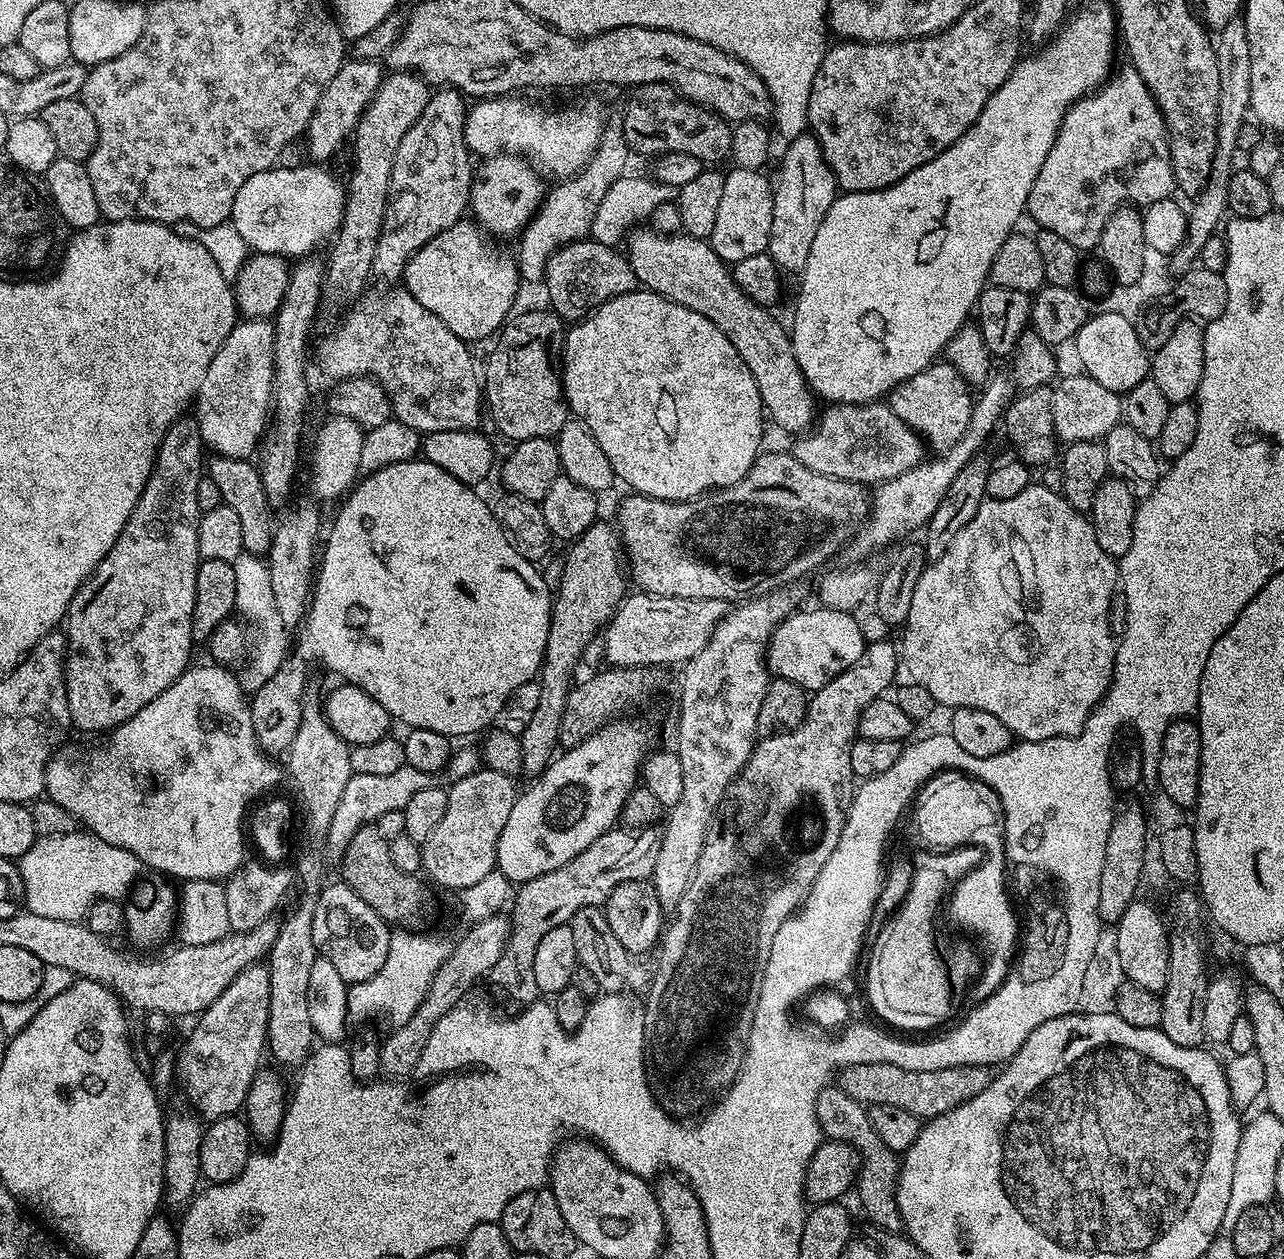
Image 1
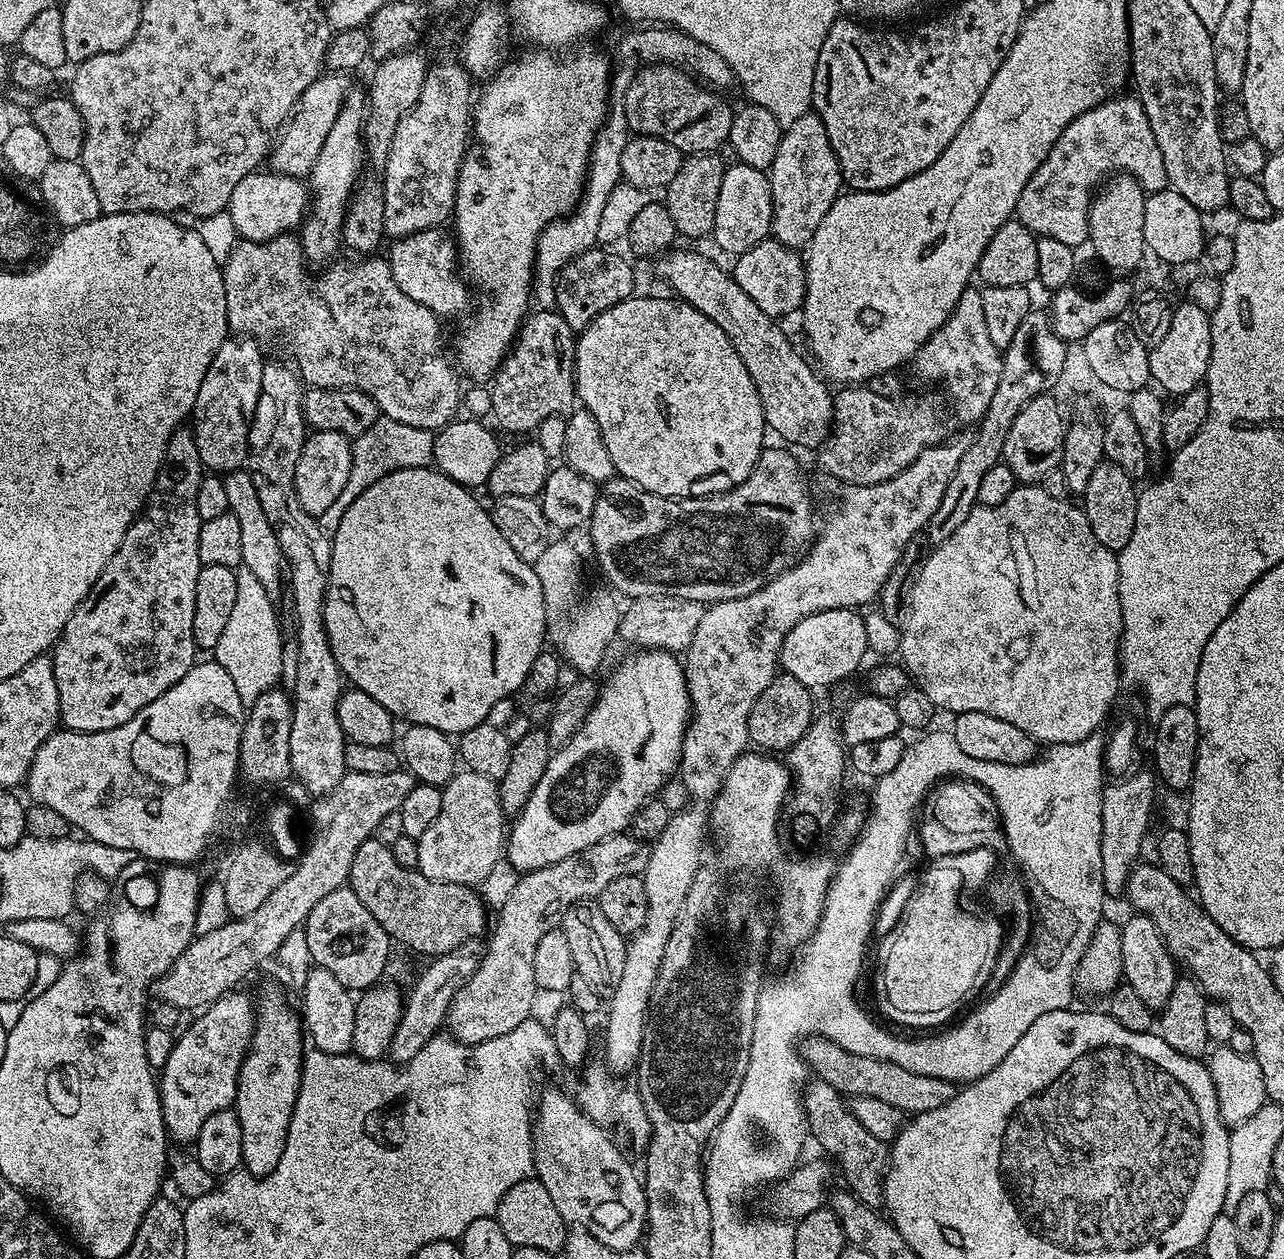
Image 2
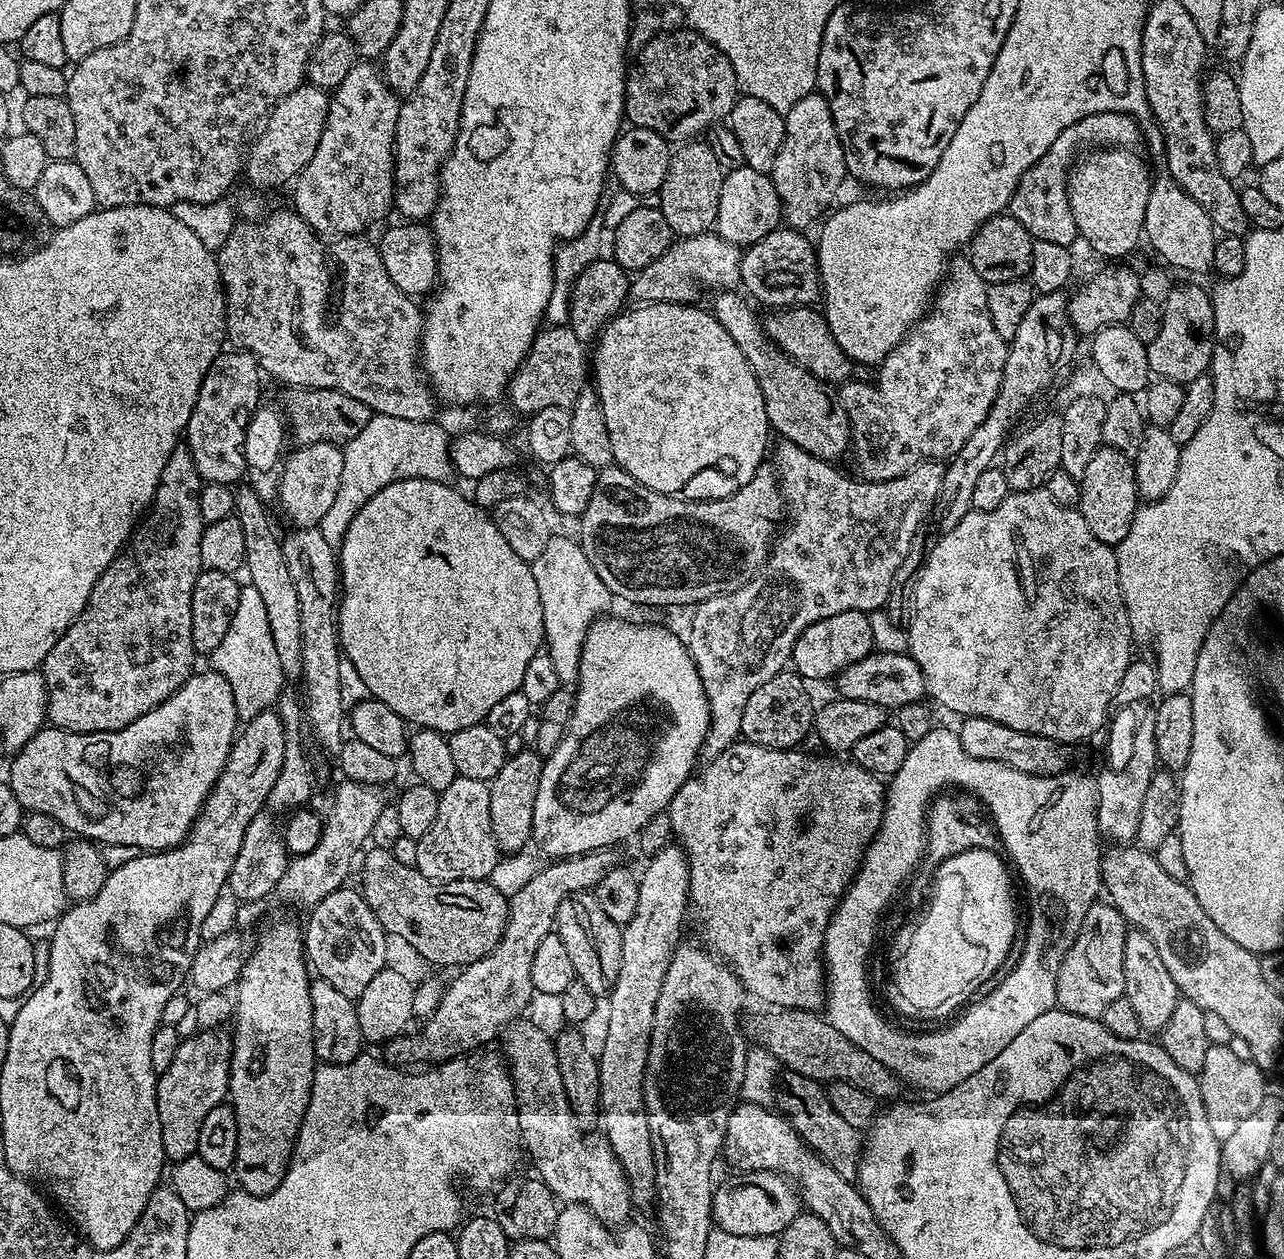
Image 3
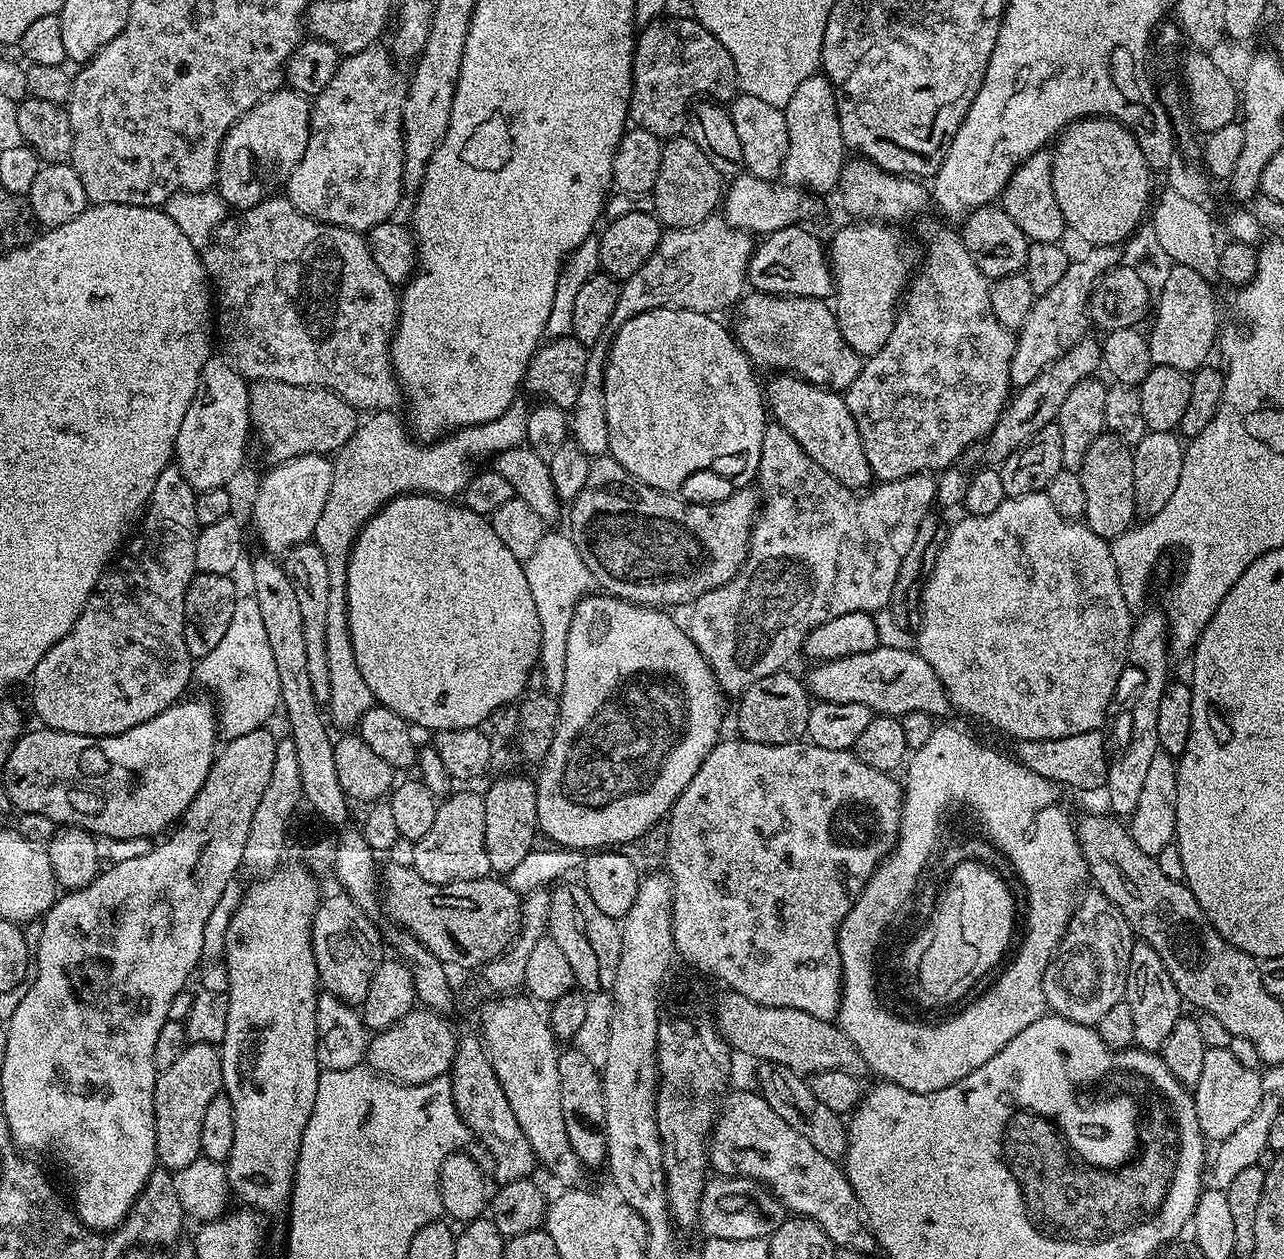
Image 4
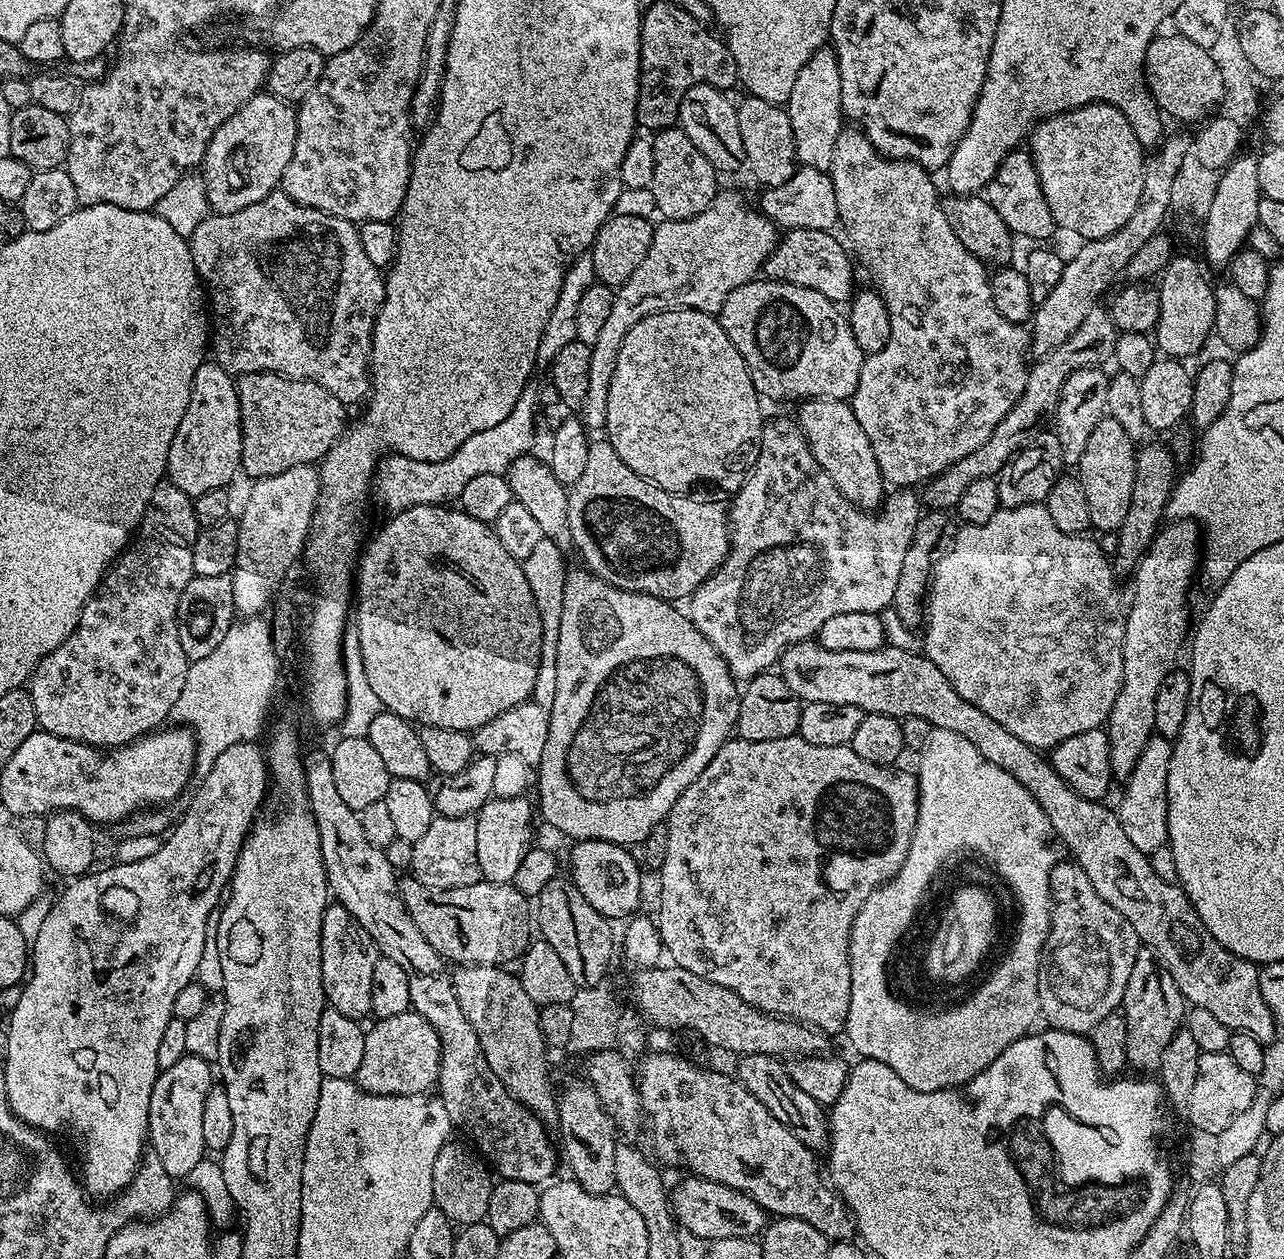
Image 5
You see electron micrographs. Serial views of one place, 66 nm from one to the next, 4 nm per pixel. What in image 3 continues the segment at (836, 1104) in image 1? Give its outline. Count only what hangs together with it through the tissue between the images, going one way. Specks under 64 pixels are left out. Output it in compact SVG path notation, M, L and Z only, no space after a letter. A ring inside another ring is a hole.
M785 1071L782 1083L774 1096L775 1103L785 1120L791 1124L800 1139L821 1156L842 1178L850 1181L857 1179L860 1170L860 1154L862 1151L861 1129L850 1126L835 1111L830 1102L825 1085L819 1080L811 1080L797 1072Z

